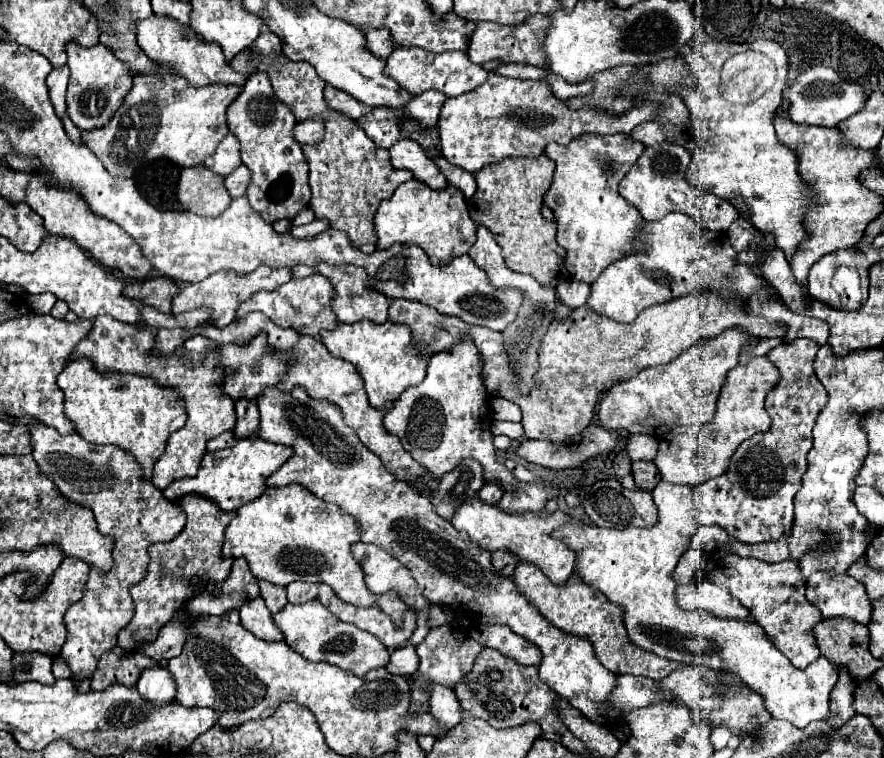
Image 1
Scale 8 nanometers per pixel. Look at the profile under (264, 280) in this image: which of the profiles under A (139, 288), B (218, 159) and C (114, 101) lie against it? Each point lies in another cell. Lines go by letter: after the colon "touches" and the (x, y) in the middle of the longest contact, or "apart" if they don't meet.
A: touches (171, 300)
B: apart
C: apart

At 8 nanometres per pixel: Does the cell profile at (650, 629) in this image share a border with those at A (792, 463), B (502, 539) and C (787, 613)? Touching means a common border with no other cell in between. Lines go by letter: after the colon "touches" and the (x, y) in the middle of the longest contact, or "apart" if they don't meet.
A: touches (696, 505)
B: touches (565, 543)
C: touches (779, 649)

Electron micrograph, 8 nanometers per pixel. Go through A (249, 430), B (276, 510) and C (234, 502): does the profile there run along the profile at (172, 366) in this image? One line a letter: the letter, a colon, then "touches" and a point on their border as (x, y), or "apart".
A: touches (236, 417)
B: apart
C: touches (186, 475)

